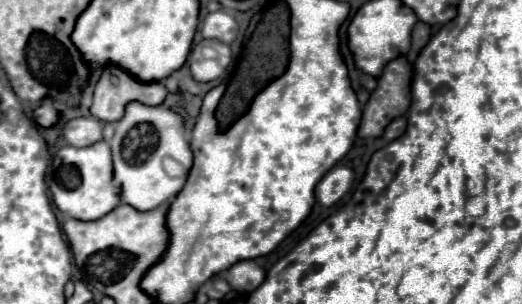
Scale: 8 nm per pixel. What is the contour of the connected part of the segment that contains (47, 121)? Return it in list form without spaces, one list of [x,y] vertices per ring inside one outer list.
[[[44,99],[38,107],[36,107],[36,111],[34,111],[34,121],[40,125],[40,127],[52,127],[52,125],[56,125],[56,121],[58,121],[58,111],[52,107],[52,99]]]

